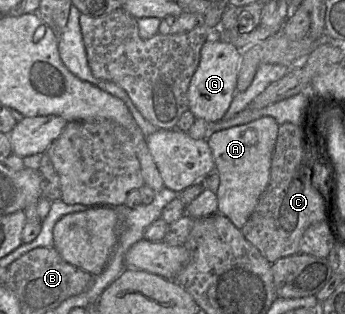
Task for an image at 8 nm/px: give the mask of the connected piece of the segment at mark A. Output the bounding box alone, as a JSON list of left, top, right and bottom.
[207,116,279,229]

